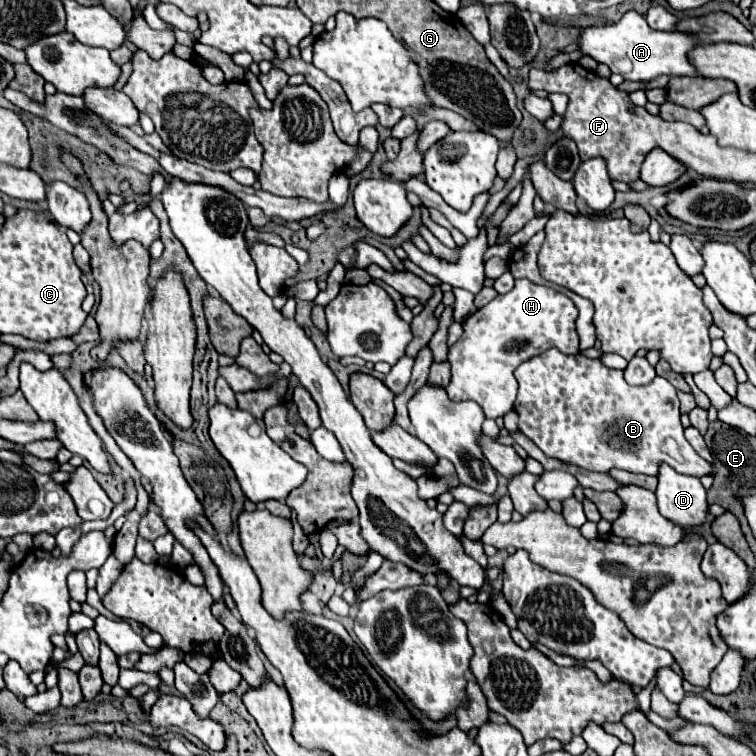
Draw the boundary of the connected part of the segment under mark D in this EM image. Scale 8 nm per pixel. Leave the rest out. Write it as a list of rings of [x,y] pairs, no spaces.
[[[662,463],[658,469],[656,501],[660,513],[686,531],[696,529],[700,523],[704,523],[708,503],[706,489],[698,477],[682,475],[670,465]]]

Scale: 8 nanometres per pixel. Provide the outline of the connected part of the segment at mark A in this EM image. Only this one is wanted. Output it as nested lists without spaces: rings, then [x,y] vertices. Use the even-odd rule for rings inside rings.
[[[626,11],[622,19],[612,25],[584,29],[578,43],[584,55],[590,55],[598,63],[606,63],[612,73],[618,73],[630,81],[650,81],[658,75],[696,75],[696,69],[692,67],[688,53],[700,43],[698,37],[676,29],[654,31],[648,27],[646,19],[638,11]]]

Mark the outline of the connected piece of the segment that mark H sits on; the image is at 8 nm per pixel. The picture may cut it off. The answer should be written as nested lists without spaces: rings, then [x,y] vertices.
[[[520,279],[510,293],[498,294],[464,321],[464,335],[448,351],[452,379],[446,387],[452,401],[474,399],[488,419],[506,415],[516,399],[514,369],[550,347],[562,353],[578,353],[580,341],[574,327],[578,309],[564,295],[546,285]]]

